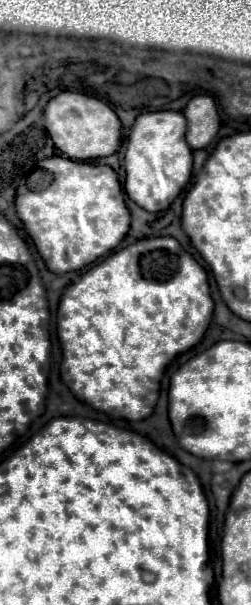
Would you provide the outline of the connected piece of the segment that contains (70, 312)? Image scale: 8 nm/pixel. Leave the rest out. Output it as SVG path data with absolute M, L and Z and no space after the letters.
M163 236L163 238L143 238L137 240L135 244L111 254L109 258L105 258L103 262L95 264L93 268L89 268L79 282L75 282L73 286L69 286L59 302L59 310L57 310L57 336L61 340L61 348L63 348L63 362L61 362L61 378L63 382L69 386L69 390L83 402L87 402L91 408L105 412L109 416L115 418L125 418L125 420L143 420L147 418L153 408L155 402L159 398L159 386L161 386L161 376L167 368L167 364L177 356L187 352L189 348L193 348L195 344L201 342L209 322L213 316L213 300L209 296L209 282L207 282L207 272L197 264L197 260L181 248L181 244L175 238Z

